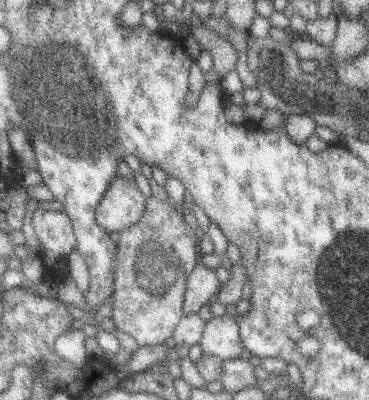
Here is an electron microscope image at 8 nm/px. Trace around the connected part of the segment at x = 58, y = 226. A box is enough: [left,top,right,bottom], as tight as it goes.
[30,206,75,286]

